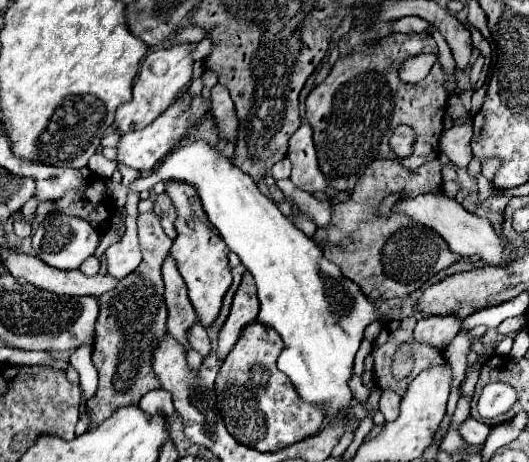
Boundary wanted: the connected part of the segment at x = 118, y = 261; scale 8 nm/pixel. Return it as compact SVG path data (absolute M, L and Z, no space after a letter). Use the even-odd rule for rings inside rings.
M129 190L125 204L127 211L125 234L119 242L111 244L105 252L107 272L117 280L125 278L129 272L133 272L141 264L141 250L139 250L139 240L137 240L138 203L139 192Z

